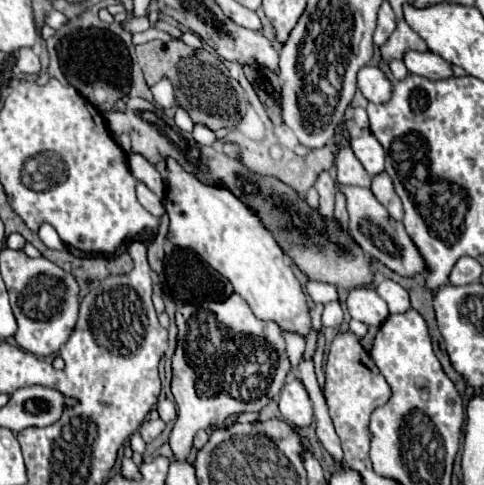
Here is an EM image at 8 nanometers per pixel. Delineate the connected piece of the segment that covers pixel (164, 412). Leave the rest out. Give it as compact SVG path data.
M160 401L158 403L158 415L160 415L160 419L162 421L174 421L176 419L176 407L174 407L174 403L170 403L170 401Z

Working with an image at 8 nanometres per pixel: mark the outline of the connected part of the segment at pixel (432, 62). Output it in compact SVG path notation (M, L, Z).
M410 49L410 51L404 53L404 65L408 67L410 73L428 77L432 81L452 75L450 63L444 61L440 55L436 55L432 51L414 51L414 49Z

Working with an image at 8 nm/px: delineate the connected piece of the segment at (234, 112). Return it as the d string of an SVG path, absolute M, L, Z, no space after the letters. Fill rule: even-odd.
M182 39L174 41L148 41L144 45L136 45L136 55L140 67L144 71L146 83L154 85L162 77L168 77L174 85L174 95L180 107L184 107L194 123L204 123L212 131L220 127L234 127L242 115L242 105L236 87L232 87L232 79L224 63L210 55L204 49L192 49Z

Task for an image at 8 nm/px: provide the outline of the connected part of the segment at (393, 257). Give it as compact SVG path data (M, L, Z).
M340 185L340 191L346 197L346 207L348 207L348 215L350 215L350 223L348 223L348 231L352 235L352 239L374 259L378 259L380 263L384 263L388 269L412 277L416 273L424 273L426 271L426 263L420 257L418 249L414 247L414 243L410 241L408 233L404 231L402 221L394 221L390 219L388 211L376 201L376 197L372 195L370 189L360 189L360 187L350 187L350 185Z

